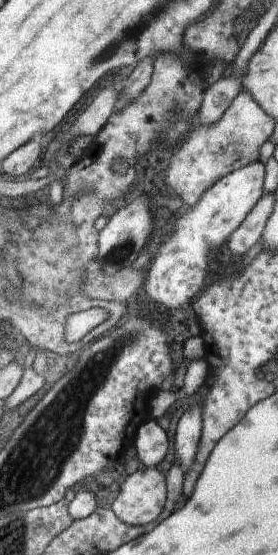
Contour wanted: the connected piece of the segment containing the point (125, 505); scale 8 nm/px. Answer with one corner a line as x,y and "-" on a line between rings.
159,468
139,470
120,485
112,510
127,525
149,528
163,513
166,494
166,476

